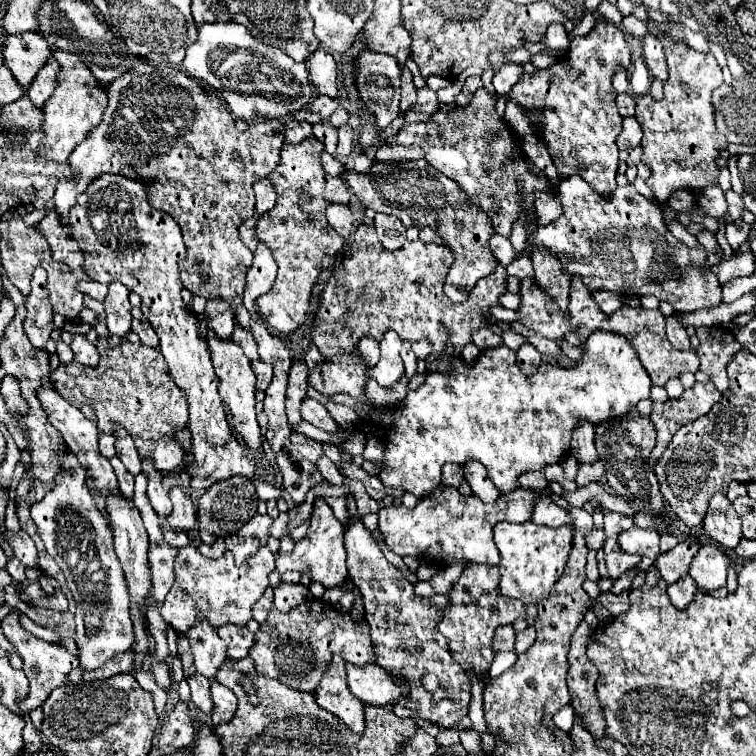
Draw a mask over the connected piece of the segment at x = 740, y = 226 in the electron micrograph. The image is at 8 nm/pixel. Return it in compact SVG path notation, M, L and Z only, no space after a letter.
M733 221L727 225L727 241L735 253L739 253L739 247L743 243L747 243L749 233L751 233L751 225L747 225L743 221Z

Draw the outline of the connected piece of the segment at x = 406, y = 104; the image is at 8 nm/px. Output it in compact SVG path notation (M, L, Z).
M405 69L401 73L401 113L407 113L413 105L415 105L415 99L417 99L417 89L413 87L413 79L411 79L411 71Z

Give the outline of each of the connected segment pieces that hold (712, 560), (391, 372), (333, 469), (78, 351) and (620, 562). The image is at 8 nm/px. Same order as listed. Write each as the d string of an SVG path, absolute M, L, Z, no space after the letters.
M703 545L689 565L689 577L693 577L693 581L701 589L719 589L725 587L725 573L729 565L731 559L721 553L721 549L717 549L715 545Z
M385 331L379 349L381 349L381 357L377 361L377 365L371 371L371 377L375 377L375 381L383 387L391 387L393 383L399 381L399 377L403 375L405 367L403 361L399 357L403 341L399 339L399 335L395 331Z
M325 455L319 459L317 467L319 467L319 471L321 471L321 475L325 477L327 483L338 486L343 484L344 477L341 475L334 463L331 463L331 459L325 459Z
M73 335L71 349L75 353L75 361L77 363L87 365L87 367L97 367L97 363L99 363L99 351L97 351L97 347L93 343L89 343L85 339L85 335Z
M605 539L605 563L611 579L617 579L617 575L623 575L627 569L635 569L635 565L641 561L639 555L629 555L621 551L617 539Z

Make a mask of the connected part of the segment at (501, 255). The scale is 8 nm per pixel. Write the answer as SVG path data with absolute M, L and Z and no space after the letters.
M493 235L493 237L491 237L491 251L493 251L495 257L499 259L499 263L505 265L505 267L507 267L515 257L519 257L519 253L513 249L511 241L509 241L507 237L503 237L503 235Z

